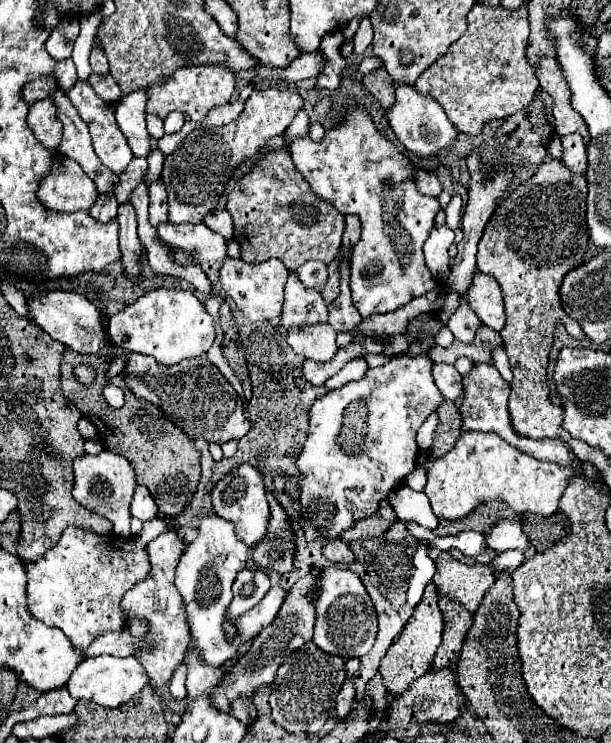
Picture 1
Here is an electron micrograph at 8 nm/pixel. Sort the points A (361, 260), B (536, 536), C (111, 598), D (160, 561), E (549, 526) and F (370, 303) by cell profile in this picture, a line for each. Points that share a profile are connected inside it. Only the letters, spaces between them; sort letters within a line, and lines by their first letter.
A F
B E
C
D

